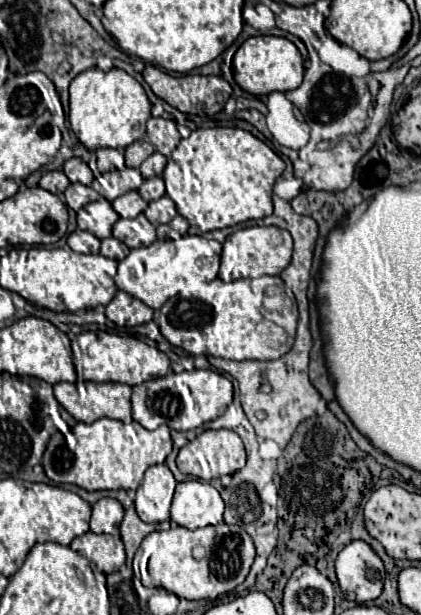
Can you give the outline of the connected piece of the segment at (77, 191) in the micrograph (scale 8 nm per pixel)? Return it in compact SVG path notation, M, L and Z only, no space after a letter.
M71 184L71 186L65 190L65 198L67 198L67 206L69 206L69 208L79 210L79 208L83 208L85 204L97 200L99 194L97 194L91 186L85 186L85 184Z

